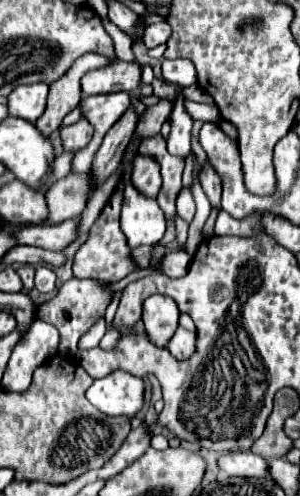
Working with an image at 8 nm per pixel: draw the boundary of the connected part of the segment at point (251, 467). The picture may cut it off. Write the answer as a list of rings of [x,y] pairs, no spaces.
[[[251,451],[247,453],[225,453],[217,459],[219,471],[229,477],[265,477],[267,463],[261,457],[255,457]]]

